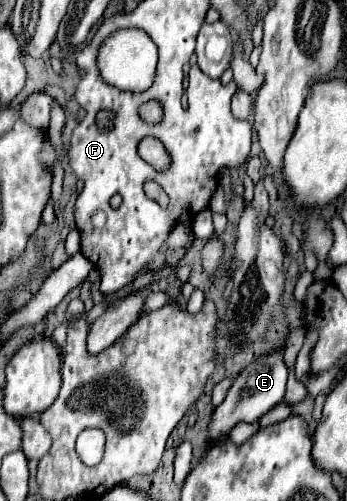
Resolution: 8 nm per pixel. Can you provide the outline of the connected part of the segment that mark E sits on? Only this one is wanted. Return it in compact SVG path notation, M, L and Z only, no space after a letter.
M276 350L268 356L258 358L256 362L252 362L248 368L244 368L240 372L240 376L234 380L232 388L228 390L224 402L220 406L216 406L210 426L208 426L208 436L210 440L218 440L230 434L230 430L238 424L238 422L256 422L260 420L268 410L272 410L276 404L282 402L284 394L286 394L286 380L288 380L288 368L284 366L282 360L282 350Z

